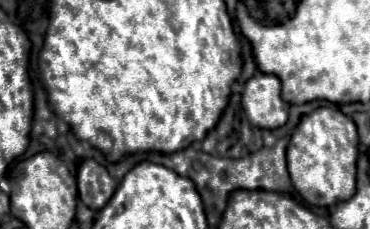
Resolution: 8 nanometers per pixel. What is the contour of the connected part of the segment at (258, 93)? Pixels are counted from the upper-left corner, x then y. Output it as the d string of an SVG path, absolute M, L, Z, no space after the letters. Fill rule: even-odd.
M262 72L254 74L242 92L242 108L248 120L258 128L280 128L288 120L288 104L280 96L280 84L276 76Z

